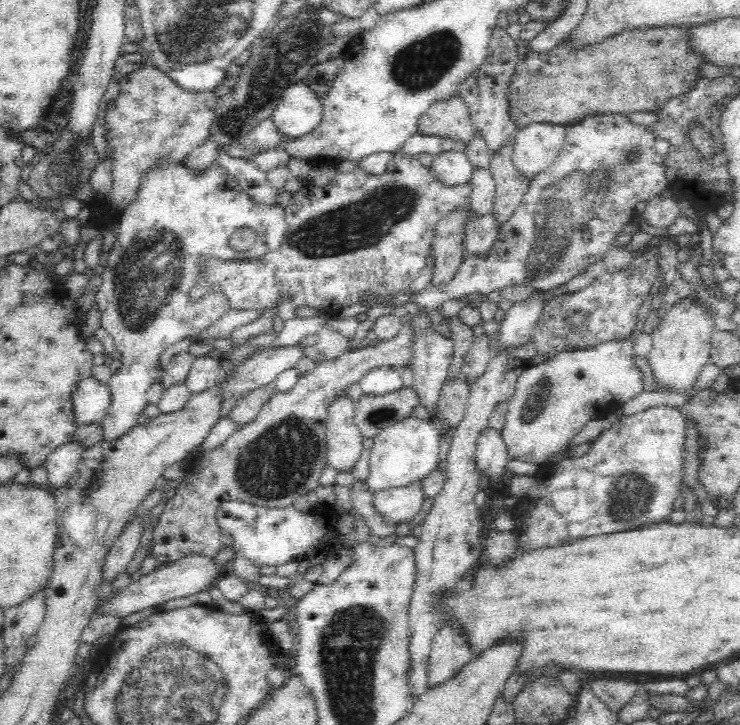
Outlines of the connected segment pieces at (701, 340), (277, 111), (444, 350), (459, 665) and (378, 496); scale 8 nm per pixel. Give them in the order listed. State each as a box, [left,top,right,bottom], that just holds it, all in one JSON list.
[[648,302,714,394],[271,81,325,138],[404,305,453,414],[424,627,472,690],[368,482,424,525]]

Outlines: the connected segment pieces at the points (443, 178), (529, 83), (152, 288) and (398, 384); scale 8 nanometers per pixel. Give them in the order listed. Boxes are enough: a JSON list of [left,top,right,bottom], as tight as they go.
[[430,150,475,187],[504,26,700,129],[95,164,286,443],[358,365,402,396]]

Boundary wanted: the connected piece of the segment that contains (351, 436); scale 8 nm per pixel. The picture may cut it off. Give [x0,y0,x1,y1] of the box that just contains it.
[326,398,364,472]

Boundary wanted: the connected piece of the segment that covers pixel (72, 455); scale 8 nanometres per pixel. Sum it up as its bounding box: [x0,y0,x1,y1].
[44,443,82,492]

